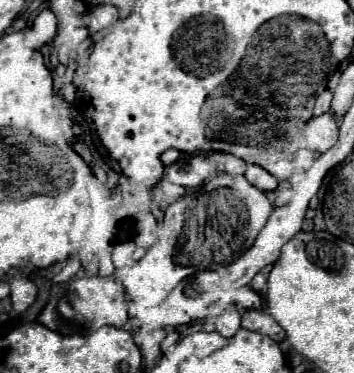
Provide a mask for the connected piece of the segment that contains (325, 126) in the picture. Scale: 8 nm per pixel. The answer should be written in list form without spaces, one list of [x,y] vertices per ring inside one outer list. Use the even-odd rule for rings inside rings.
[[[322,113],[308,121],[304,129],[304,145],[314,153],[322,153],[334,145],[336,135],[338,135],[338,117],[334,113]]]

